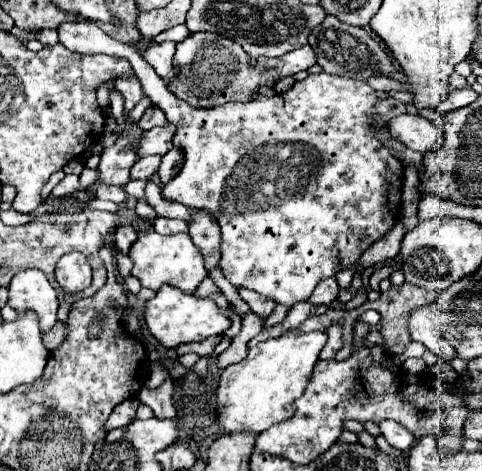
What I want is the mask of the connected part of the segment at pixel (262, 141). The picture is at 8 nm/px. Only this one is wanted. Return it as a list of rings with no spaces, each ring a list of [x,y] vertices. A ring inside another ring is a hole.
[[[86,20],[84,22],[66,22],[66,24],[60,26],[58,34],[60,34],[60,44],[64,44],[72,52],[78,52],[78,54],[108,54],[108,56],[116,56],[116,58],[126,58],[130,62],[132,70],[136,72],[138,80],[142,82],[144,92],[150,96],[152,104],[156,104],[166,114],[168,122],[176,124],[178,130],[176,130],[174,146],[180,148],[180,150],[184,150],[186,158],[184,158],[184,166],[182,166],[180,174],[162,188],[162,196],[168,198],[168,200],[180,202],[184,206],[190,206],[190,208],[208,210],[214,216],[214,220],[218,222],[220,232],[222,232],[222,244],[220,244],[222,246],[222,260],[220,260],[220,268],[222,268],[226,280],[230,284],[234,284],[236,288],[240,288],[240,286],[250,288],[250,290],[258,292],[260,296],[270,298],[276,304],[282,304],[286,308],[292,308],[298,302],[308,302],[308,298],[312,296],[316,284],[322,278],[334,276],[336,272],[340,272],[344,268],[350,268],[362,256],[362,252],[370,244],[374,244],[380,236],[384,236],[394,226],[394,222],[398,218],[398,212],[400,212],[400,190],[402,190],[404,166],[402,166],[402,162],[398,158],[394,158],[390,154],[390,148],[378,138],[378,132],[372,130],[374,116],[370,114],[370,110],[378,104],[380,98],[378,98],[378,94],[366,82],[358,82],[358,80],[352,80],[348,76],[342,78],[342,76],[332,76],[332,74],[320,72],[320,74],[304,78],[302,82],[296,82],[284,94],[276,94],[276,96],[260,96],[260,94],[256,94],[248,102],[226,102],[226,104],[214,106],[214,108],[194,108],[188,102],[176,98],[164,86],[164,82],[156,76],[154,68],[136,52],[136,48],[132,44],[124,44],[124,42],[112,38],[110,34],[106,34],[104,30],[100,30],[96,24],[86,22]]]

